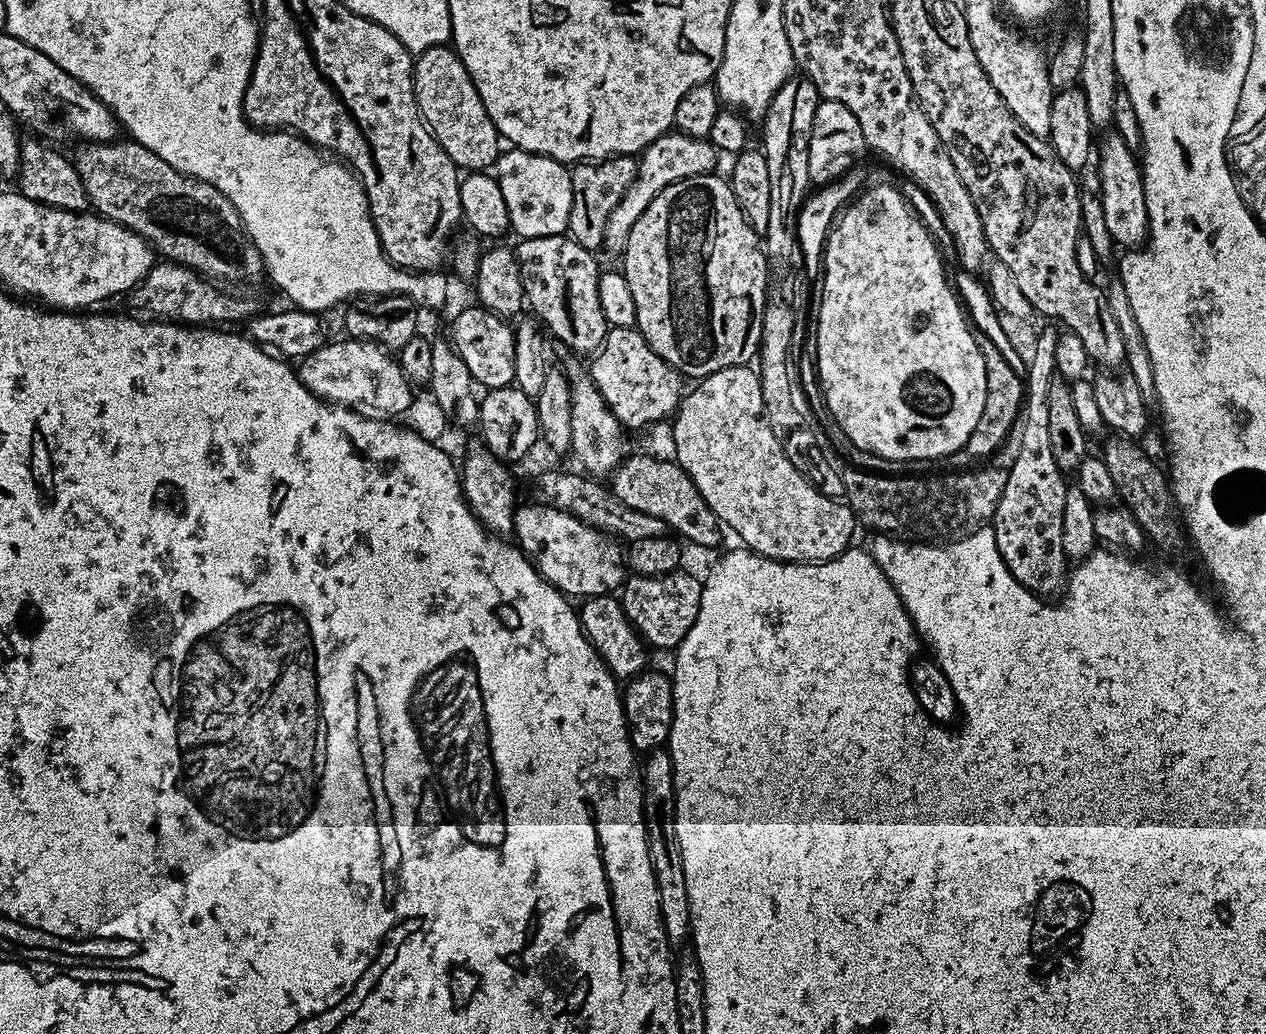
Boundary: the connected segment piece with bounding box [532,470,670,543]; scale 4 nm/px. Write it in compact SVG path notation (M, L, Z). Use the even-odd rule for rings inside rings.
M548 470L542 473L534 482L532 498L535 503L552 505L556 509L566 510L591 528L597 528L609 535L624 538L626 542L641 541L642 538L660 537L669 533L668 524L656 515L634 510L626 506L611 489L597 479L583 473L572 474L558 470Z

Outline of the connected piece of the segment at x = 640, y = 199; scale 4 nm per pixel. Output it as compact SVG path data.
M669 130L654 142L650 142L650 146L646 146L643 152L639 153L636 176L622 194L618 206L614 206L614 210L610 210L606 218L603 251L606 250L610 255L619 257L624 251L630 230L634 230L634 222L642 218L642 210L646 210L646 206L650 206L650 202L654 202L654 198L658 198L658 194L666 190L666 186L682 178L715 173L716 157L718 157L718 151L709 139L696 140L693 136L685 136L684 133L675 130Z

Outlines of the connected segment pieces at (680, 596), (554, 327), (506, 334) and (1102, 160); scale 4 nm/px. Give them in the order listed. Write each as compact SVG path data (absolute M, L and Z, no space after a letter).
M677 570L665 576L632 574L622 585L618 599L624 606L624 615L636 625L643 639L651 647L653 644L656 648L669 648L669 650L679 648L690 626L694 626L694 618L698 618L698 606L702 602L704 585L699 575L691 576L684 571Z
M567 234L530 238L529 240L521 239L519 243L520 245L515 245L514 251L518 270L522 274L522 290L527 307L533 308L540 315L539 323L548 332L552 331L568 347L566 349L576 354L595 353L604 343L610 327L602 314L602 302L598 302L598 278L602 268L601 265L596 265L597 257L582 246L578 246L578 242L574 242L572 237Z
M473 304L460 311L450 328L450 342L466 362L473 381L483 389L507 388L515 376L515 329L505 319L486 311L479 304Z
M1108 130L1103 136L1104 141L1101 144L1099 141L1098 155L1094 160L1094 168L1096 164L1096 172L1100 175L1098 195L1102 202L1102 215L1106 217L1106 226L1110 230L1112 241L1121 249L1136 250L1148 238L1144 170L1137 153L1122 140L1122 134Z

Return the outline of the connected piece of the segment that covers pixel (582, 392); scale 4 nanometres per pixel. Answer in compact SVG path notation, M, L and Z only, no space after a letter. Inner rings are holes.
M566 354L561 369L568 377L571 392L571 444L573 455L576 454L580 467L585 473L594 478L604 478L611 475L619 467L620 461L628 454L626 450L626 435L622 424L618 422L610 411L608 404L602 398L600 391L592 380L591 373L587 367L579 361L577 355ZM605 475L605 476L604 476Z

